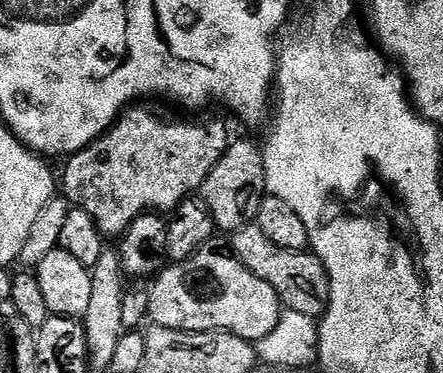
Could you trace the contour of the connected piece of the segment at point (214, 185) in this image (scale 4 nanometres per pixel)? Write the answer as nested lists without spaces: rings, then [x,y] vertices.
[[[233,139],[224,152],[224,157],[214,166],[206,178],[202,199],[212,213],[212,220],[222,233],[236,233],[245,224],[257,219],[260,210],[261,193],[264,187],[264,157],[248,140]]]

